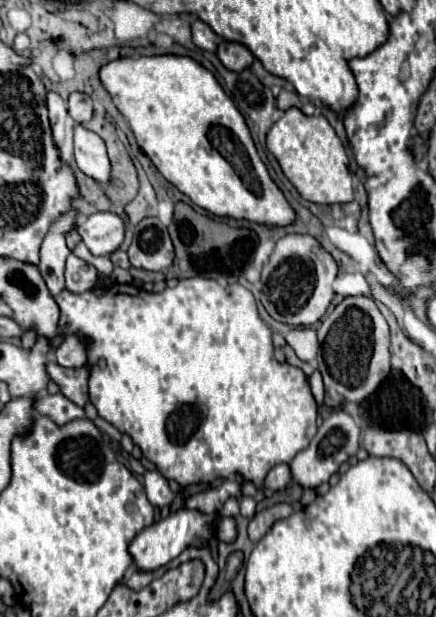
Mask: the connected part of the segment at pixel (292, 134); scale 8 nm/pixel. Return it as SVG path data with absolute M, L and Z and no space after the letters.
M297 107L287 109L267 133L267 149L279 161L285 177L293 183L299 195L313 203L347 203L353 201L353 183L349 159L341 139L329 125L325 115L303 115Z

